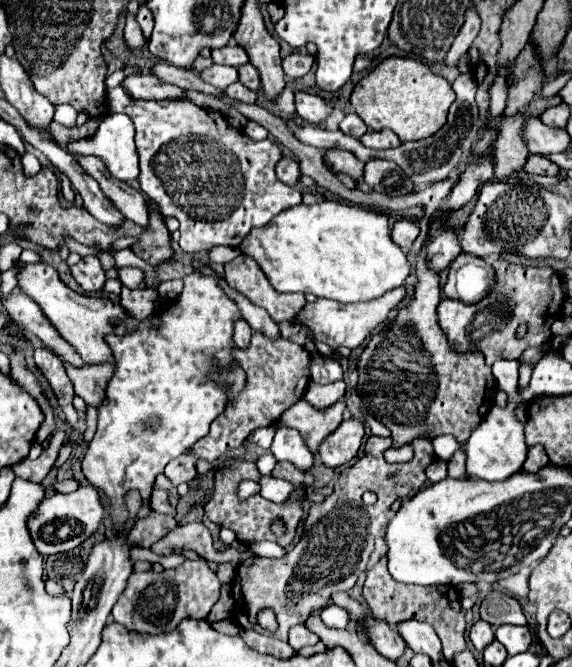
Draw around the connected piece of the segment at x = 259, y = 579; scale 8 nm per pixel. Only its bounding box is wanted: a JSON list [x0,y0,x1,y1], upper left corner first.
[233,438,435,640]

